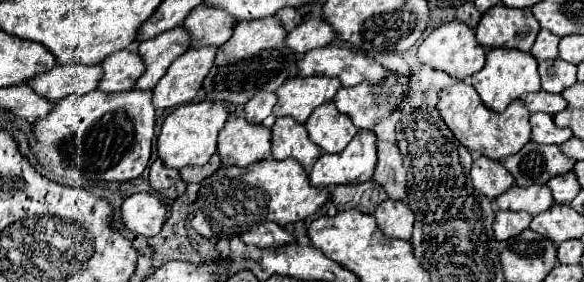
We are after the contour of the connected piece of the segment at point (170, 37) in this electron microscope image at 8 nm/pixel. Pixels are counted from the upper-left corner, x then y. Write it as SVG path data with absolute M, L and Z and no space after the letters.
M182 25L164 31L160 37L148 39L140 43L138 53L144 59L144 75L136 79L134 89L154 89L154 85L160 81L160 77L168 71L170 63L178 59L184 51L188 51L188 33Z

